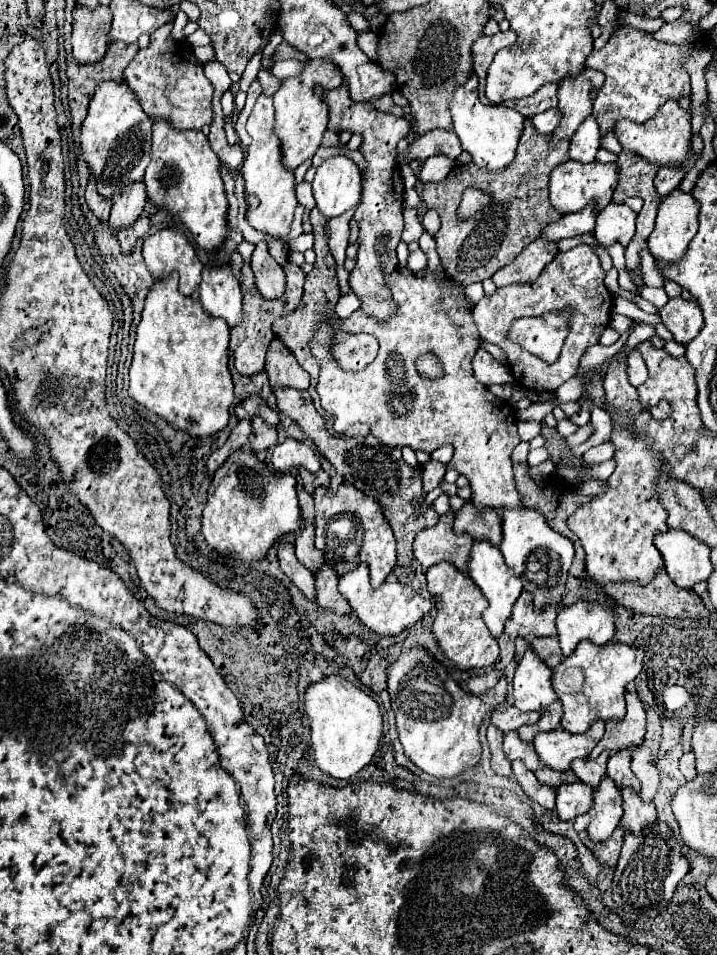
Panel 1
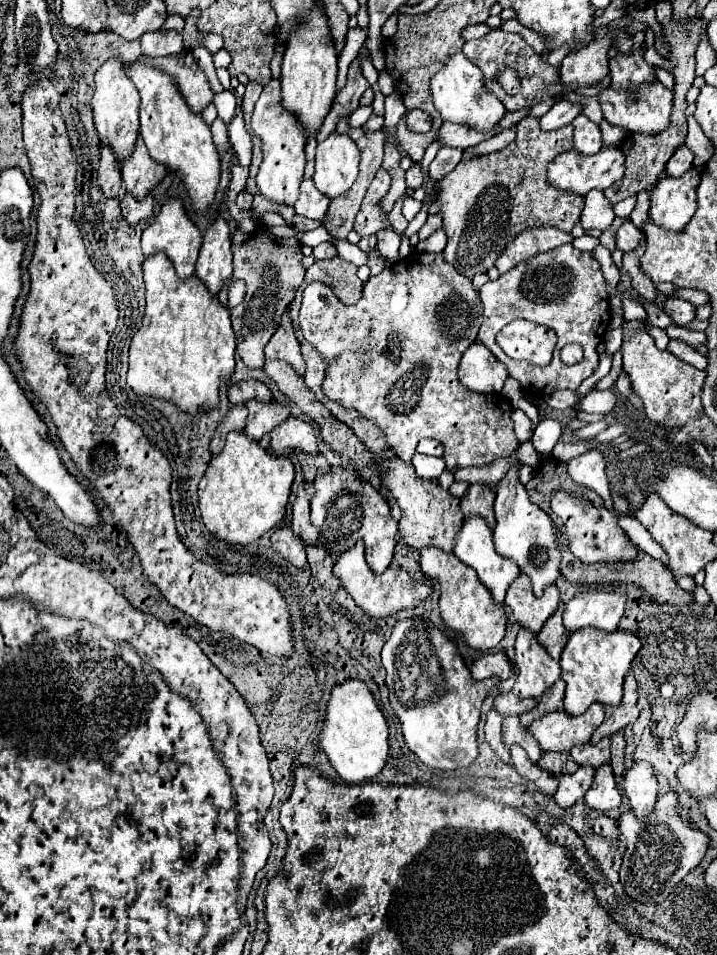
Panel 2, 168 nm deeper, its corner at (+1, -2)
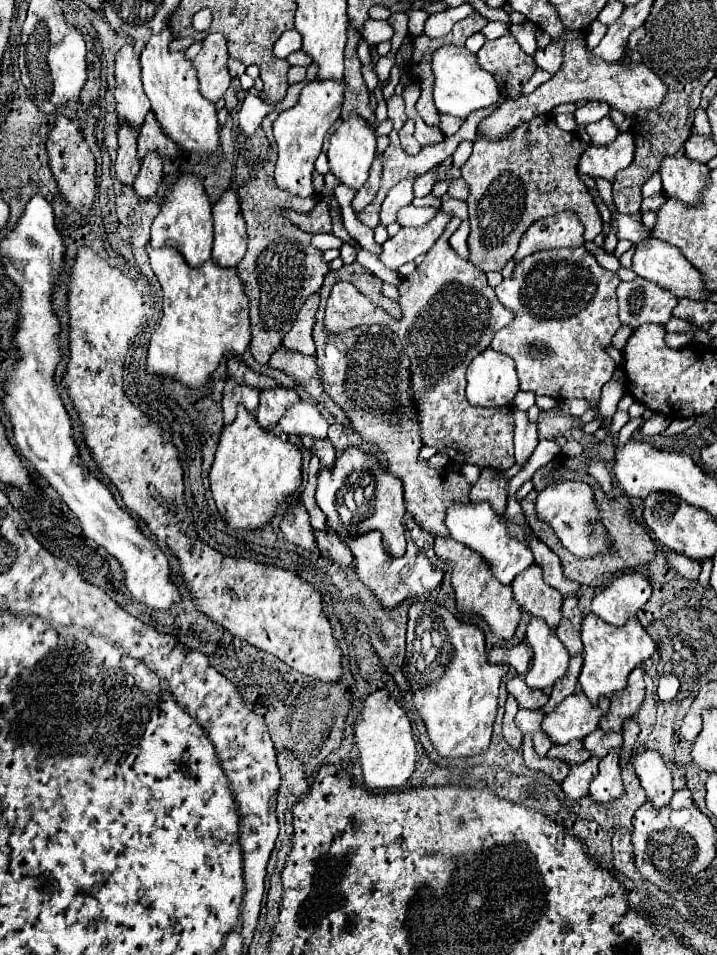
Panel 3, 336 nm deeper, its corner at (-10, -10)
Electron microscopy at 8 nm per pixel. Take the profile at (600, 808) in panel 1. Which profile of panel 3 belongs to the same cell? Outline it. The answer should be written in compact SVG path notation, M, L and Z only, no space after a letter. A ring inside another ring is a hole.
M610 751L600 761L600 773L590 783L590 797L598 803L614 801L624 793L622 779L620 779L620 765L618 765L618 751Z

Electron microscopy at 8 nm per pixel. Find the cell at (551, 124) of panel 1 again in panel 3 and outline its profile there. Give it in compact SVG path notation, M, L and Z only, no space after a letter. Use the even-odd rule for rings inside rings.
M586 103L582 107L578 107L574 111L574 119L578 125L588 125L588 123L594 123L594 121L600 121L602 117L606 117L610 111L610 107L606 103Z

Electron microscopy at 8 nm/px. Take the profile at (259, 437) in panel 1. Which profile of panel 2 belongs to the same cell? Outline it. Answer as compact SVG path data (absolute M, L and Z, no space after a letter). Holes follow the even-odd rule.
M271 399L269 403L265 401L249 401L247 405L249 415L247 415L247 427L245 427L245 435L261 441L263 435L271 433L273 427L277 427L285 417L291 415L289 407L285 403L277 403L275 399Z

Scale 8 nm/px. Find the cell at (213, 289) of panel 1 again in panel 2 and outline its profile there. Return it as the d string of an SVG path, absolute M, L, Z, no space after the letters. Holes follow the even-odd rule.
M219 213L211 227L203 233L203 245L197 259L197 277L207 285L207 289L217 295L233 273L233 253L231 253L231 229L227 219Z

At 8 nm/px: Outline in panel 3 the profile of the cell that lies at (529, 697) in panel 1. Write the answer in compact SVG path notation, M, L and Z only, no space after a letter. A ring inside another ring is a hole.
M534 617L526 629L526 643L532 649L532 665L524 677L526 685L550 693L568 669L568 651L554 635L554 629L538 617Z

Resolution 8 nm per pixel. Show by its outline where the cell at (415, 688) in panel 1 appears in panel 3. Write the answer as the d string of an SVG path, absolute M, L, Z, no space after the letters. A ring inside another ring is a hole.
M432 601L414 603L408 611L404 675L412 689L412 703L440 757L468 759L486 753L504 665L488 663L484 633L478 627L460 623Z

